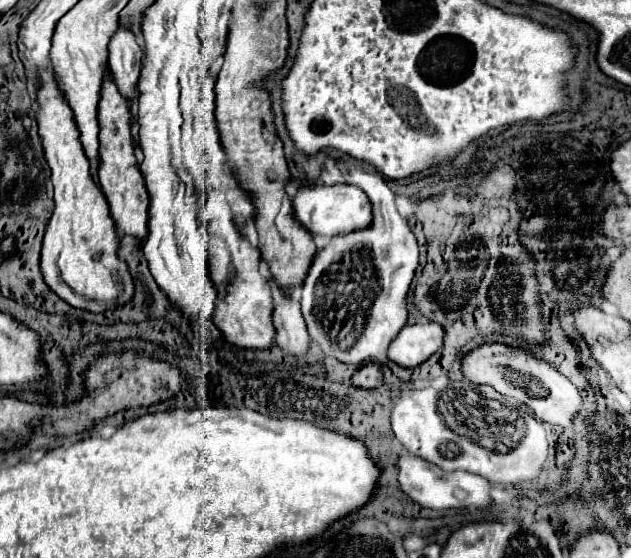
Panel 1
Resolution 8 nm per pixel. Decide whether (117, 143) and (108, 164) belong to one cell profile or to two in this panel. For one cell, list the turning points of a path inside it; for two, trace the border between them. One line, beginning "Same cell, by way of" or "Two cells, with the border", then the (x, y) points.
Same cell, by way of (109, 153)

